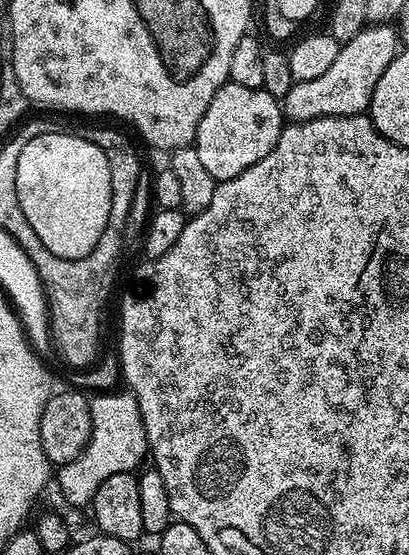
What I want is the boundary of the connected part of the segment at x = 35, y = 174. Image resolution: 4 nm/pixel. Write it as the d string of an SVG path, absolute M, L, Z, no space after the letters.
M64 130L61 133L41 134L26 145L17 169L17 198L22 198L25 218L33 226L33 234L41 238L45 250L57 254L57 258L76 260L85 258L97 246L105 226L111 221L111 187L109 186L109 162L107 152L93 146L78 134Z

